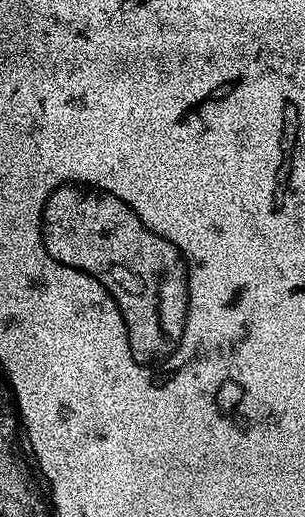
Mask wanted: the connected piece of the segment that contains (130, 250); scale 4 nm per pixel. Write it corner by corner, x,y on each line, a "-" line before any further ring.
82,184
57,186
44,204
42,224
43,227
48,228
49,233
51,230
54,234
78,234
86,226
86,238
75,240
74,251
71,252
69,261
83,274
93,276
114,297
115,304
118,305
124,316
132,356
138,365
138,378
158,378
158,374
166,374
166,370
170,370
170,362
174,362
174,354
178,354
178,350
182,350
182,342
186,342
186,330
190,330
190,310
194,310
194,282
190,282
190,258
186,258
186,250
182,250
182,246
178,246
178,242
174,242
174,238
166,238
166,234
162,234
162,226
150,226
150,222
146,222
146,218
142,218
142,210
134,210
134,207
124,204
124,200
112,196
106,190
87,188

